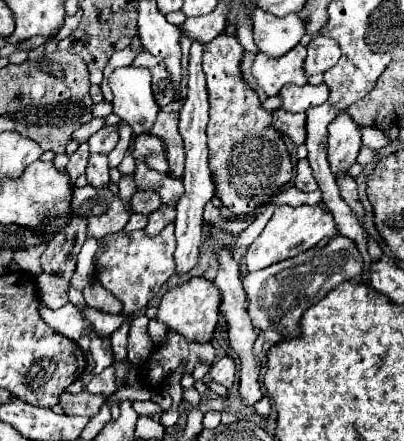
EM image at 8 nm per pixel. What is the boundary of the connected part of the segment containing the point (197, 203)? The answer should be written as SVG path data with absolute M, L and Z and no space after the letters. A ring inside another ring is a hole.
M192 41L190 49L190 65L188 65L188 95L184 99L184 107L178 113L178 133L184 141L184 151L186 151L186 171L184 171L184 195L180 197L176 205L176 275L188 273L196 263L200 255L200 245L202 245L202 209L204 205L214 197L214 181L212 173L208 167L208 147L206 147L206 125L208 125L208 99L206 99L206 83L202 75L202 43Z

